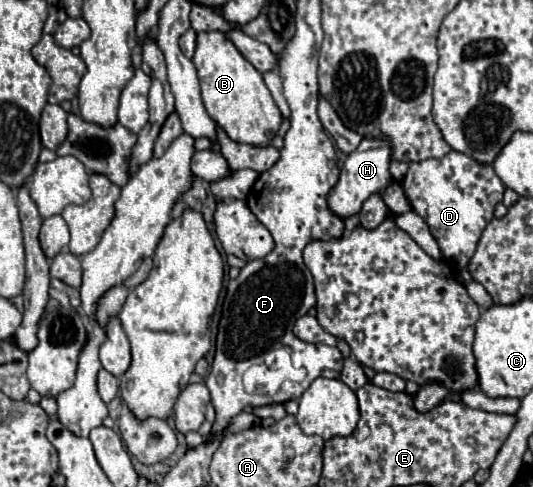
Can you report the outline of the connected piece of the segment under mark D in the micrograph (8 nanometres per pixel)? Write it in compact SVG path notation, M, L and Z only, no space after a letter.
M450 151L442 159L410 163L402 187L412 211L418 213L430 227L430 233L440 245L444 259L458 269L464 269L470 263L480 235L494 219L494 209L506 191L504 183L492 167L480 165L458 151Z

